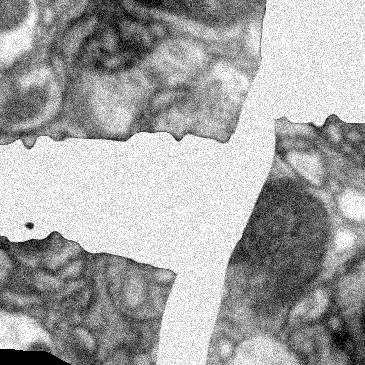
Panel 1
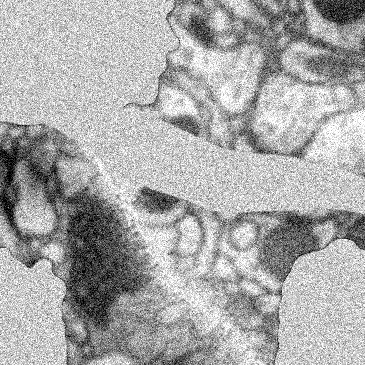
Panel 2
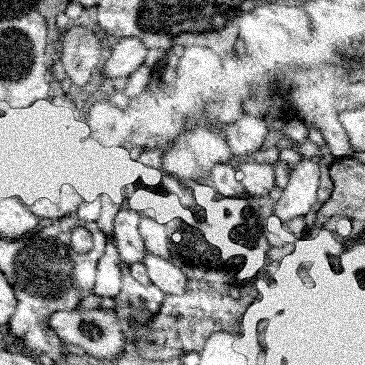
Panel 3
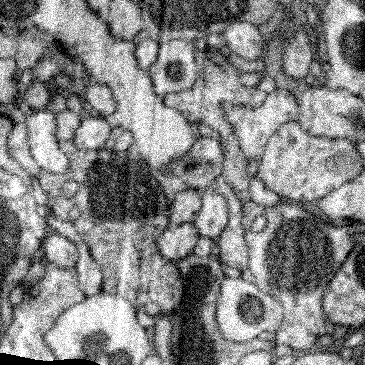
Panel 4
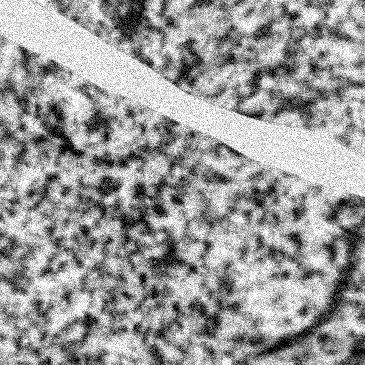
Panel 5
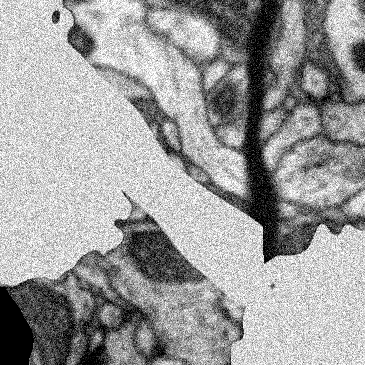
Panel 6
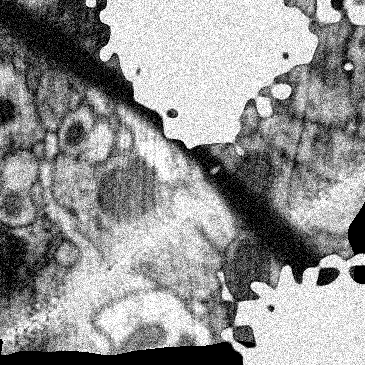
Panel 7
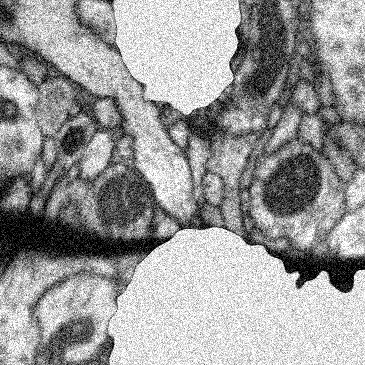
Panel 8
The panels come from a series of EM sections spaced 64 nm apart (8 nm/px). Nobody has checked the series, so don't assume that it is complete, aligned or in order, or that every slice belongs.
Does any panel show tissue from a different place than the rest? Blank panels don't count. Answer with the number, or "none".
5

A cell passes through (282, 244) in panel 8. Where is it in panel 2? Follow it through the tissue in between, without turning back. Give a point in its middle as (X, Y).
(243, 145)

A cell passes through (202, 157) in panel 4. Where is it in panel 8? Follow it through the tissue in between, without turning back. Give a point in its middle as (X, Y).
(213, 188)

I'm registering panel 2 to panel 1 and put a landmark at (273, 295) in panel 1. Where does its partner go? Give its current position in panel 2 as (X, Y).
(108, 321)

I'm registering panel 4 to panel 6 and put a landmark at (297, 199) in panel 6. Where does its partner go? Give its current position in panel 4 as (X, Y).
(286, 191)

